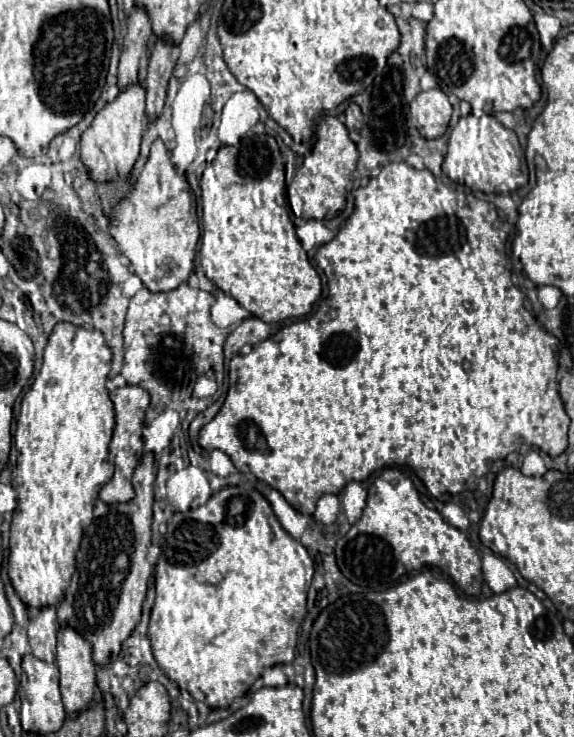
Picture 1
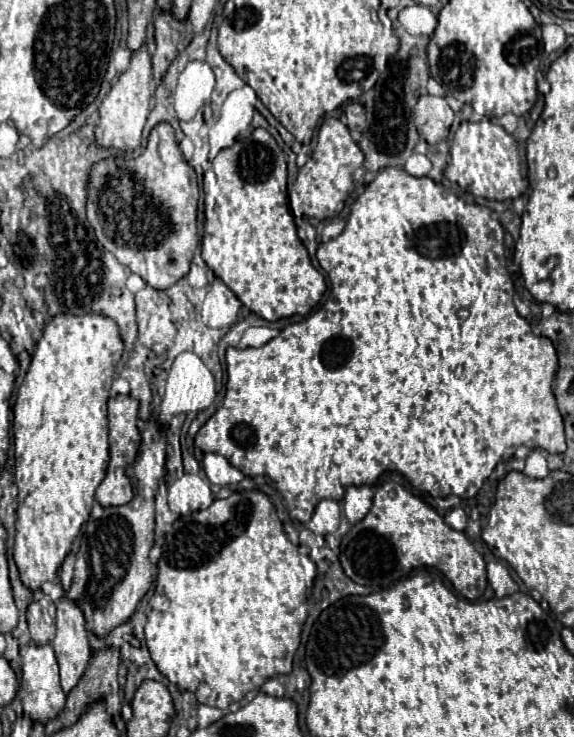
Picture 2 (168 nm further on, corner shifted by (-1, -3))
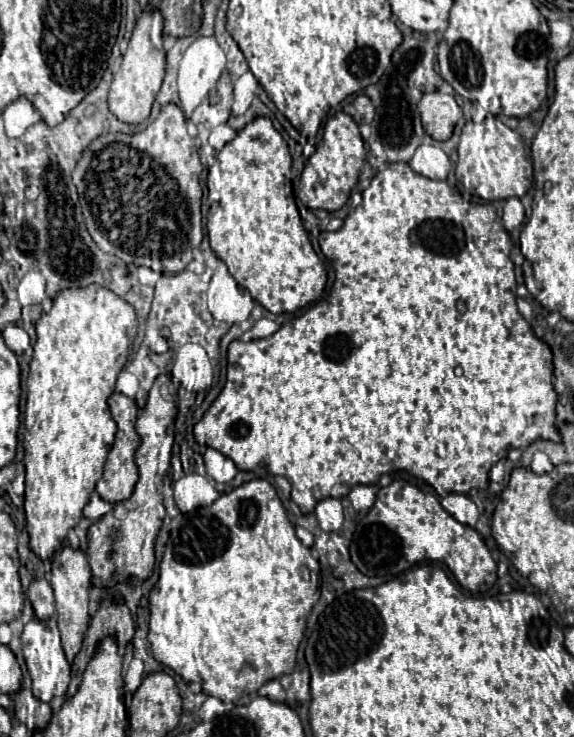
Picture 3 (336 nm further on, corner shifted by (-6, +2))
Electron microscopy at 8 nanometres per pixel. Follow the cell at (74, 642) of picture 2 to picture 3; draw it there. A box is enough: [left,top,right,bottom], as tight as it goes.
[52,546,90,664]

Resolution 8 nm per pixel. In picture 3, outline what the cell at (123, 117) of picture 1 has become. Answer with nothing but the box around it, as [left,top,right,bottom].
[108,10,164,124]

